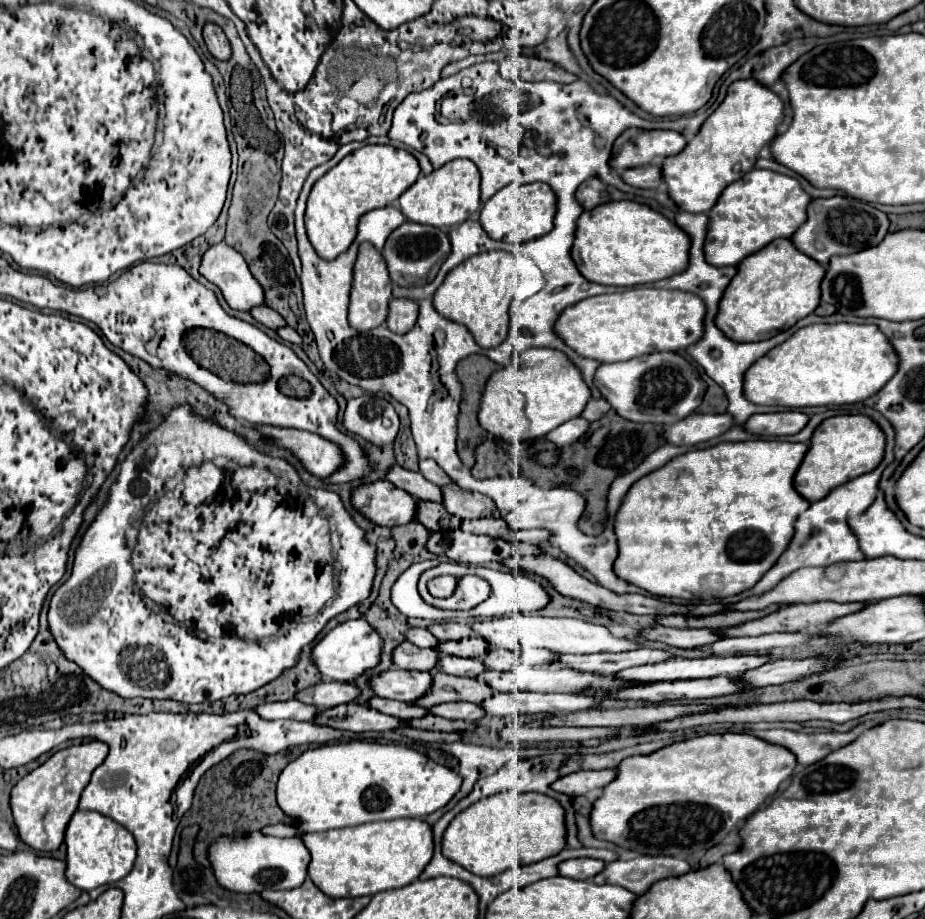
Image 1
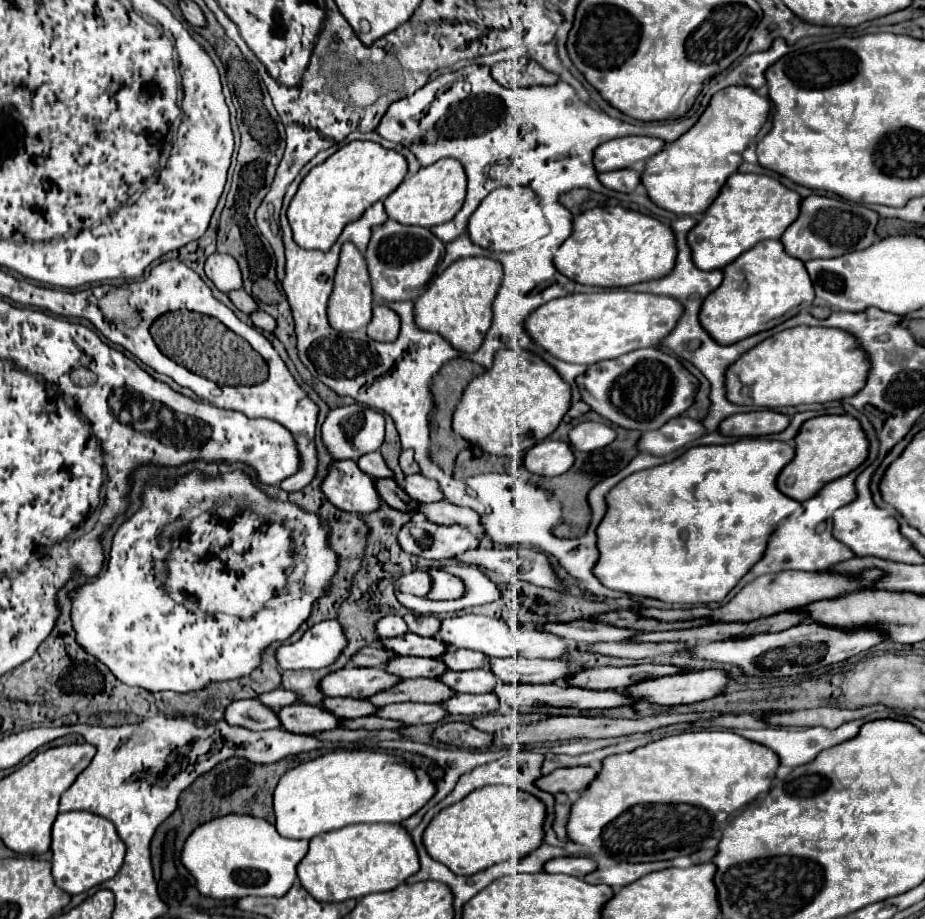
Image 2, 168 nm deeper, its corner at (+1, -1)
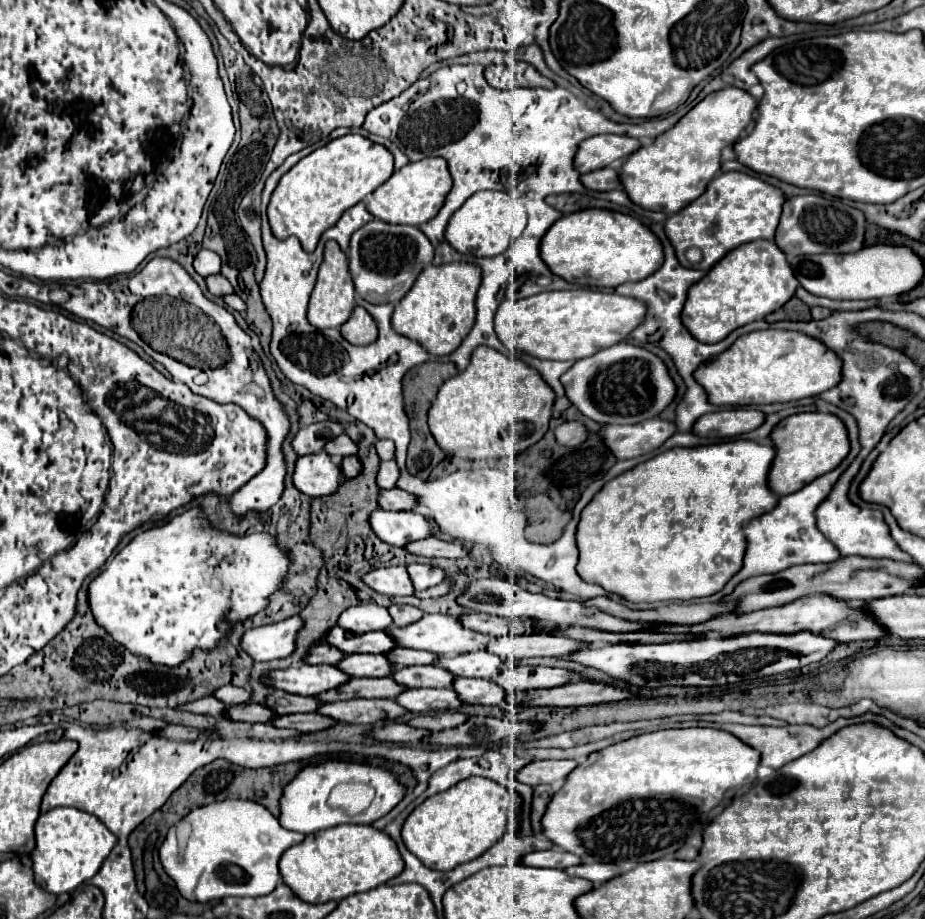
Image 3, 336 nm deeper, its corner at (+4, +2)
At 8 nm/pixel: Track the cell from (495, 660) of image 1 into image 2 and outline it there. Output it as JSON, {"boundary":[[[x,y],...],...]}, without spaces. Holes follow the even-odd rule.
{"boundary":[[[448,649],[446,653],[442,653],[438,657],[448,669],[458,669],[458,671],[466,671],[466,669],[480,669],[486,663],[486,655],[484,653],[476,653],[476,651],[468,651],[468,649]]]}

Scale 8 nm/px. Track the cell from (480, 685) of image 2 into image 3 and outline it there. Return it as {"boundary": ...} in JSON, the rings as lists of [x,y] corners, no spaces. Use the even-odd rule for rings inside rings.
{"boundary":[[[407,666],[393,674],[393,680],[409,688],[451,688],[455,678],[441,666]]]}

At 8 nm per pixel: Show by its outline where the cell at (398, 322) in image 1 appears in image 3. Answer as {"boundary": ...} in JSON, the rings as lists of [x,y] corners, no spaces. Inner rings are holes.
{"boundary":[[[355,306],[349,322],[345,322],[345,328],[341,328],[341,334],[345,340],[363,346],[377,340],[379,328],[375,318],[363,306]]]}

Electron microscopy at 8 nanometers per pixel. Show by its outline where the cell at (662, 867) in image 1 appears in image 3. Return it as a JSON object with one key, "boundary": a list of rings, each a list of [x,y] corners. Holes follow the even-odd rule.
{"boundary":[[[581,864],[581,866],[571,866],[565,872],[569,876],[587,878],[593,884],[603,884],[603,882],[613,880],[615,876],[619,876],[621,874],[621,868],[617,864]]]}

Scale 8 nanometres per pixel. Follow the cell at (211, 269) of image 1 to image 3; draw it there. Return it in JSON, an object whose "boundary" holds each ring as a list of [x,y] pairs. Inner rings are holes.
{"boundary":[[[201,250],[195,256],[193,266],[195,266],[195,272],[201,274],[203,278],[213,276],[213,274],[221,274],[221,258],[219,258],[219,254],[209,252],[209,250]]]}

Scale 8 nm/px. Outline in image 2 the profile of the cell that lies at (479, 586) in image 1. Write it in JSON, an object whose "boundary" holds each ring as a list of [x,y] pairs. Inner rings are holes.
{"boundary":[[[428,569],[432,577],[432,589],[428,593],[430,599],[454,599],[464,595],[464,585],[458,577],[442,571],[442,569]]]}

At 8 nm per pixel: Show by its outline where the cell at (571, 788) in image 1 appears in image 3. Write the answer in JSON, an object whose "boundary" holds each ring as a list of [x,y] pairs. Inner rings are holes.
{"boundary":[[[537,760],[521,770],[515,770],[513,776],[515,780],[529,786],[553,784],[557,780],[565,780],[575,770],[575,766],[577,766],[575,760]]]}

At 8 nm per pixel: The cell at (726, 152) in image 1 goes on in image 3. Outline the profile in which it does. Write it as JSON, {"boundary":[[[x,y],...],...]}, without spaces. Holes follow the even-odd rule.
{"boundary":[[[723,88],[705,96],[695,108],[691,108],[671,130],[661,134],[651,146],[643,146],[633,152],[623,168],[621,182],[627,196],[647,210],[675,214],[699,198],[707,184],[721,170],[721,152],[725,146],[733,146],[745,128],[753,122],[757,100],[737,88]]]}

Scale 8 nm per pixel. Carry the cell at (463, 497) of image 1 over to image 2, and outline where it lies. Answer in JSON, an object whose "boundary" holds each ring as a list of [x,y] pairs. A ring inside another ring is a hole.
{"boundary":[[[406,475],[404,477],[404,487],[406,495],[412,501],[420,501],[420,503],[432,503],[432,501],[442,501],[442,493],[436,481],[426,479],[422,475]]]}

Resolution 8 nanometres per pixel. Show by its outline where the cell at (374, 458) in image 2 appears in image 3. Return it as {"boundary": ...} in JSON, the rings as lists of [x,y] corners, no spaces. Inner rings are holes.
{"boundary":[[[345,436],[345,438],[335,438],[333,442],[329,442],[329,446],[325,446],[325,452],[329,452],[333,460],[335,460],[335,456],[339,460],[343,460],[347,456],[357,456],[359,448],[357,448],[357,444],[349,436]]]}

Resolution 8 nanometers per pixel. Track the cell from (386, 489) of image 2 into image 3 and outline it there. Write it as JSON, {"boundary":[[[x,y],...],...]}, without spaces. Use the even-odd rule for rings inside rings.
{"boundary":[[[345,458],[341,466],[343,466],[345,478],[357,478],[361,472],[361,460],[359,458]]]}

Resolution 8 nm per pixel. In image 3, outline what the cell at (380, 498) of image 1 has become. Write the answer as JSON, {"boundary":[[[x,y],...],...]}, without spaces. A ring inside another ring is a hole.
{"boundary":[[[327,452],[301,456],[295,466],[293,484],[311,498],[331,496],[341,488],[341,464],[335,464]]]}

